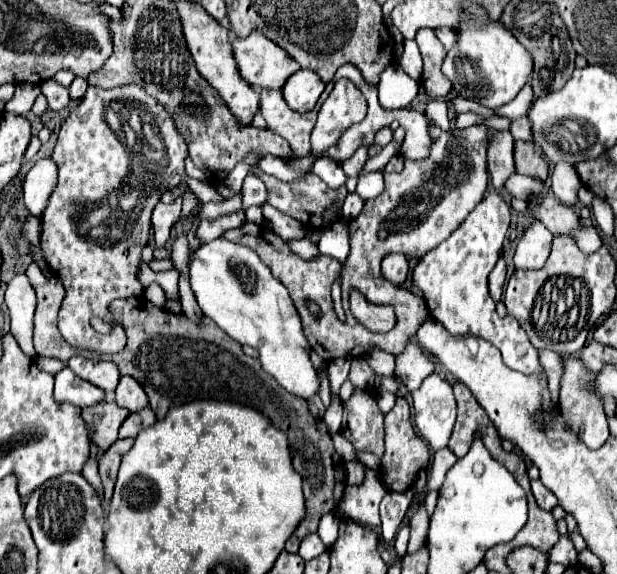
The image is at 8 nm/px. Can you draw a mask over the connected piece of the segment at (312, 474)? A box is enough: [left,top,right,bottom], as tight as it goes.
[104,298,346,552]

